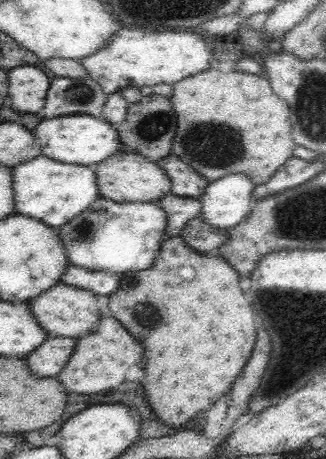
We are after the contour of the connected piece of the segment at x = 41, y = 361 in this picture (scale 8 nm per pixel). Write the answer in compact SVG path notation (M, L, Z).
M49 338L50 340L40 344L40 348L36 348L26 358L28 368L32 370L32 376L36 376L36 378L56 376L68 362L68 358L72 356L72 351L77 343L75 338Z

